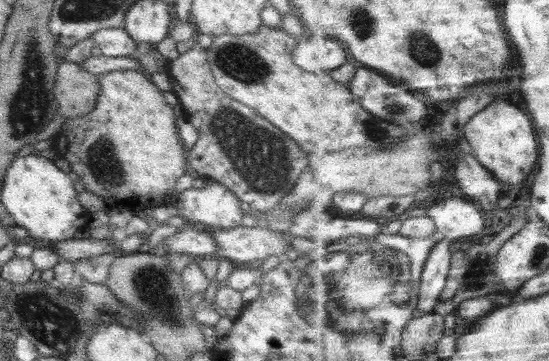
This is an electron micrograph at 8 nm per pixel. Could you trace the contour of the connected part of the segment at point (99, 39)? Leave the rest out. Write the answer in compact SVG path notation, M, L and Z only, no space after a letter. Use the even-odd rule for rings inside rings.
M122 28L101 29L91 36L100 53L107 56L129 56L137 53L137 42Z

